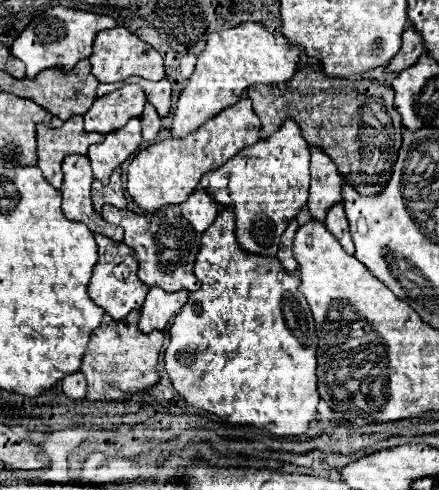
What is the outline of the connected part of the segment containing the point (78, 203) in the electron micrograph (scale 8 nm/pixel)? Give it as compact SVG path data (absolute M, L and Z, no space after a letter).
M71 154L63 160L63 214L75 222L87 224L93 234L103 234L115 242L123 242L123 228L107 224L91 204L91 164L87 156Z

